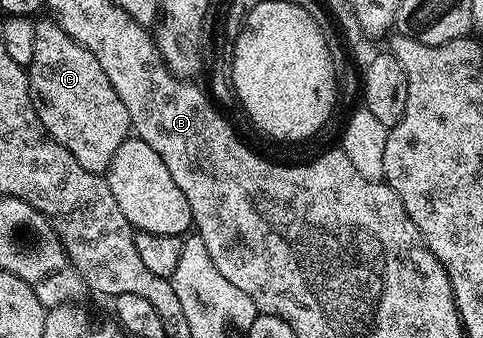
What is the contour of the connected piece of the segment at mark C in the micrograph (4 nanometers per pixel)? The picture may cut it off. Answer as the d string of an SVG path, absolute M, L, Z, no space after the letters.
M51 17L38 18L35 22L35 53L31 56L27 68L29 76L29 92L37 110L39 121L52 139L59 141L83 169L104 176L109 170L111 157L115 157L115 149L130 138L129 114L127 105L119 101L119 93L111 89L111 81L107 81L107 73L99 66L99 61L91 57L91 53L79 41L75 41Z

